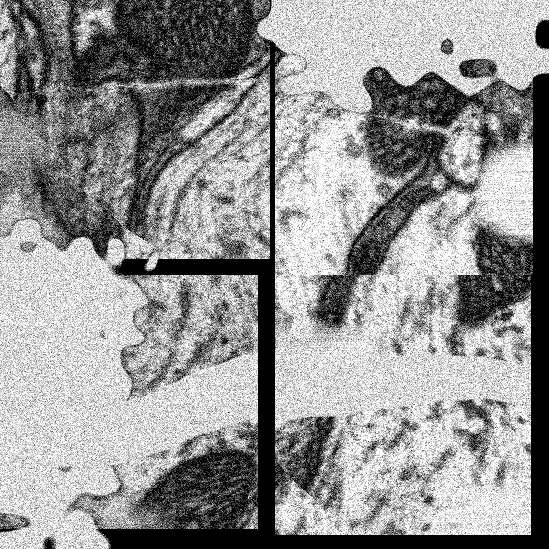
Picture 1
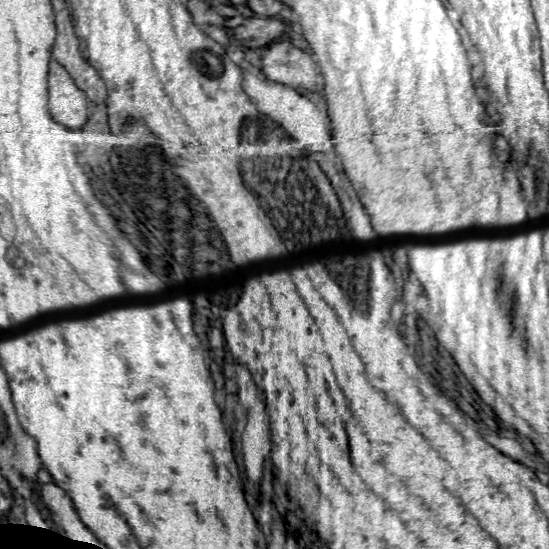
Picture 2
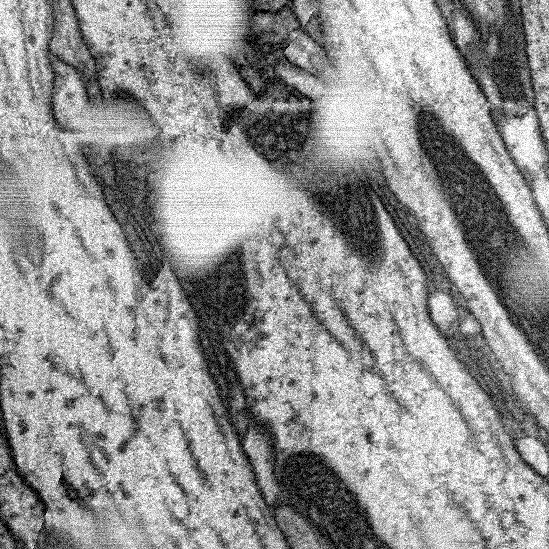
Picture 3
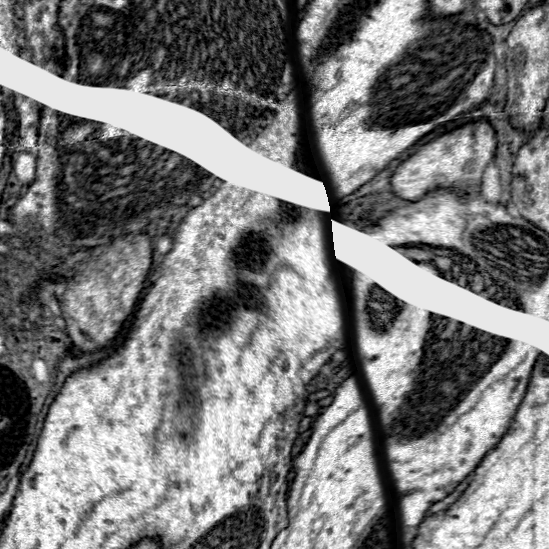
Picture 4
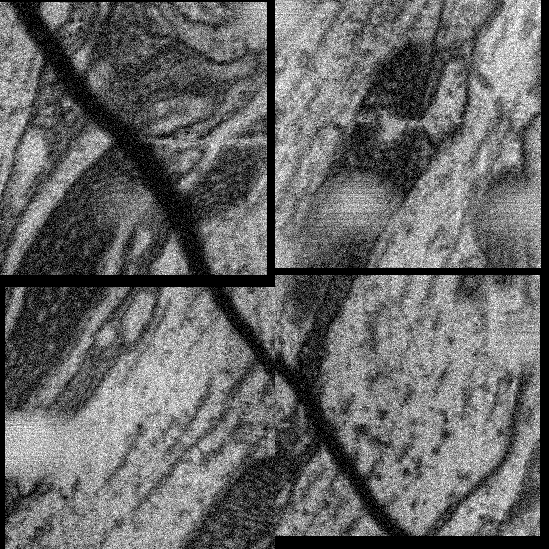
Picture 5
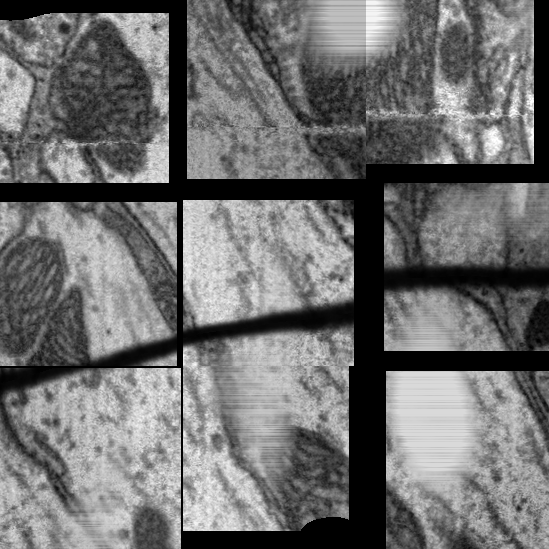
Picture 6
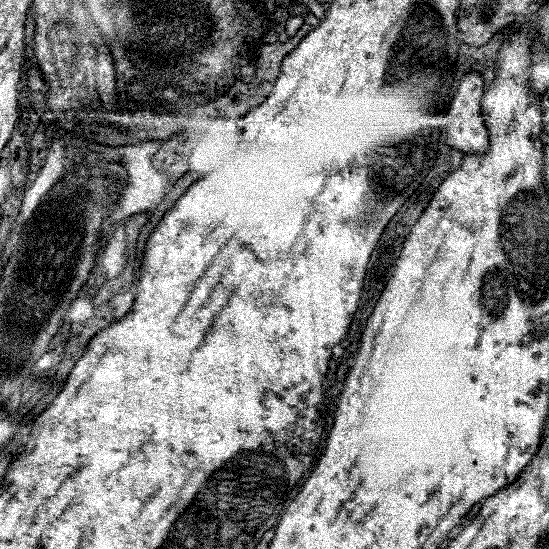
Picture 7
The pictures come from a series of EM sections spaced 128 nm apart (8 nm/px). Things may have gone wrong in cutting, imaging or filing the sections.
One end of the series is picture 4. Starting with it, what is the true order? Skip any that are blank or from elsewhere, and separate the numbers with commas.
4, 6, 1, 7, 5, 3, 2

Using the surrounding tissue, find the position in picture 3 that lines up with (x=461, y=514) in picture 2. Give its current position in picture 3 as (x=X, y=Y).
(x=467, y=514)

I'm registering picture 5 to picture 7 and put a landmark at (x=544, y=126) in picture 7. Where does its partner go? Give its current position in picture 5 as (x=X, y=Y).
(x=523, y=126)

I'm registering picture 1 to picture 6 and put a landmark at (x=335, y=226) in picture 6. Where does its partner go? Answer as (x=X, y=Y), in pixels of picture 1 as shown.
(x=199, y=140)

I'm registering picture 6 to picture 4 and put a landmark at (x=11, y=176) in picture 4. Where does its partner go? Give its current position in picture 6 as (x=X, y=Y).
(x=512, y=142)

